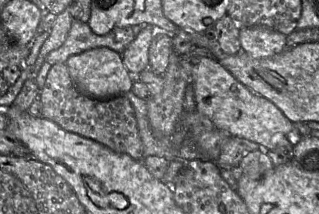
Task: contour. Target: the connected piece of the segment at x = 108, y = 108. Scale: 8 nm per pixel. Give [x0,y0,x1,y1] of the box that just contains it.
[39,64,143,161]

